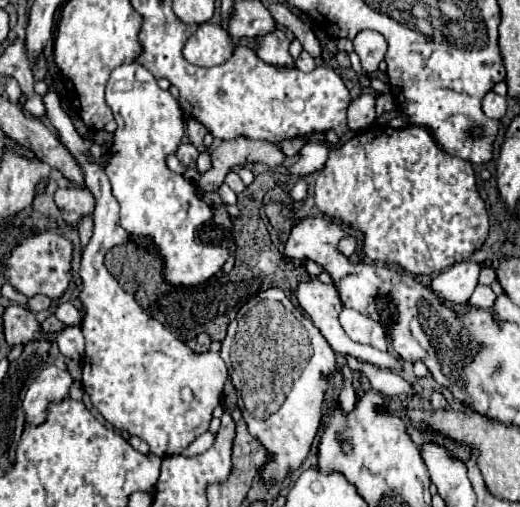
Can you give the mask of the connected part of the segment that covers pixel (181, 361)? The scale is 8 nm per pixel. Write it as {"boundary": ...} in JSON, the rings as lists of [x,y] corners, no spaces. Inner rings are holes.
{"boundary":[[[45,77],[43,83],[49,87],[41,97],[47,119],[81,165],[85,173],[85,187],[91,189],[97,199],[97,207],[93,211],[93,237],[83,249],[79,269],[83,283],[79,301],[85,311],[81,323],[81,331],[85,335],[83,389],[89,393],[95,409],[115,429],[141,437],[151,447],[151,453],[159,457],[179,455],[195,437],[209,429],[211,413],[221,403],[221,391],[229,375],[225,361],[213,351],[201,355],[193,353],[167,327],[155,321],[149,313],[143,313],[135,297],[123,291],[115,277],[105,269],[105,253],[113,245],[125,243],[129,237],[119,225],[119,203],[111,195],[111,185],[103,167],[85,159],[85,141],[75,131],[69,115],[63,111],[57,91],[51,87],[53,79]]]}

